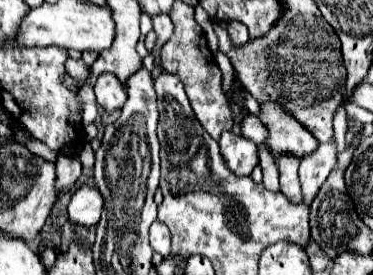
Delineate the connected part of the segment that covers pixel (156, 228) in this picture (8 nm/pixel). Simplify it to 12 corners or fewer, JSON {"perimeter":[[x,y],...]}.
{"perimeter":[[159,221],[151,225],[151,247],[163,257],[171,251],[171,233]]}

